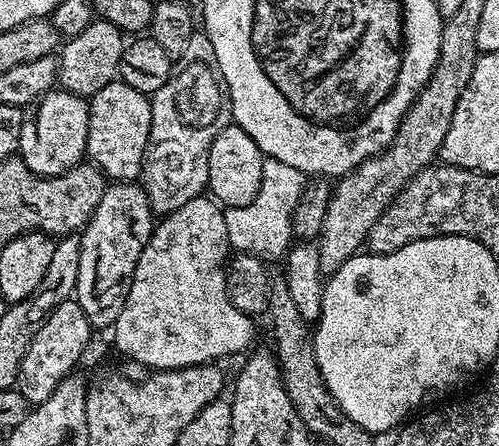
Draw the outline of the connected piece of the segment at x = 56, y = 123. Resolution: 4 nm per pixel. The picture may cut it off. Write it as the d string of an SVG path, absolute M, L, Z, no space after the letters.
M53 87L40 98L35 109L36 134L31 137L31 132L25 131L20 136L18 153L24 158L26 167L43 177L53 177L81 164L88 151L88 101L67 93L65 89Z

